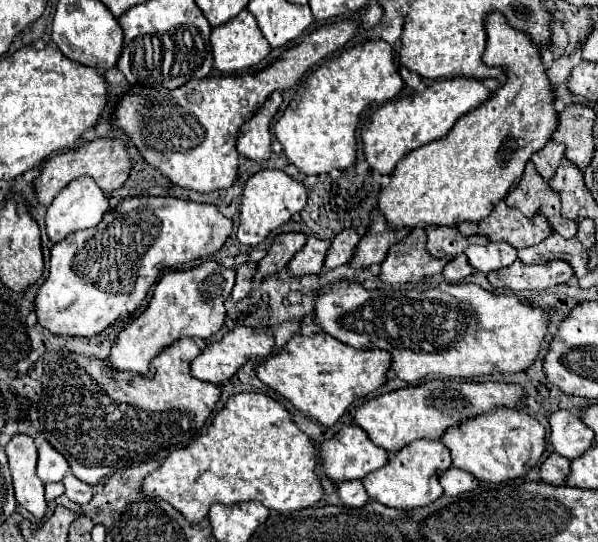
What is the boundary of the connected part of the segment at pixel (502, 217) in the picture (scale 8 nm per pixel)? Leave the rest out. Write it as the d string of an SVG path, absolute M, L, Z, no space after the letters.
M499 202L487 220L461 222L457 228L463 236L481 234L491 242L509 242L515 250L535 246L551 232L551 224L545 216L525 218L519 210L509 208L505 202Z

